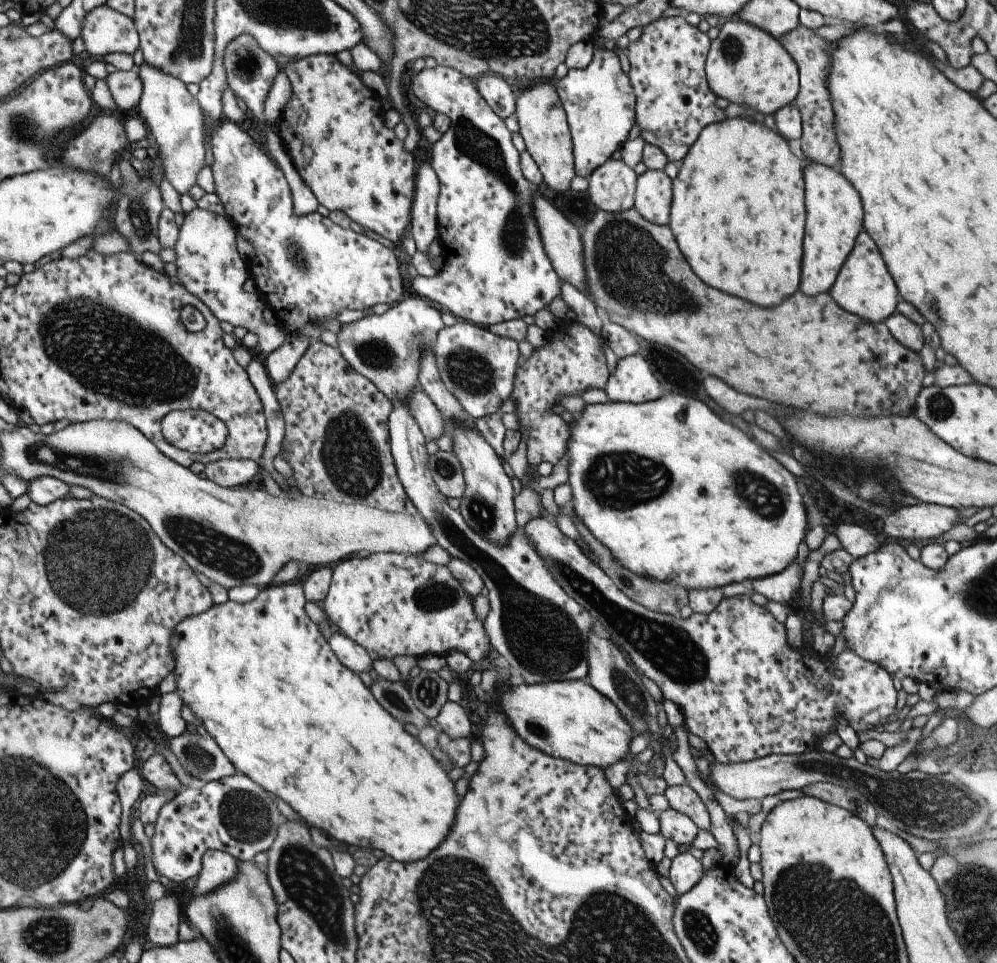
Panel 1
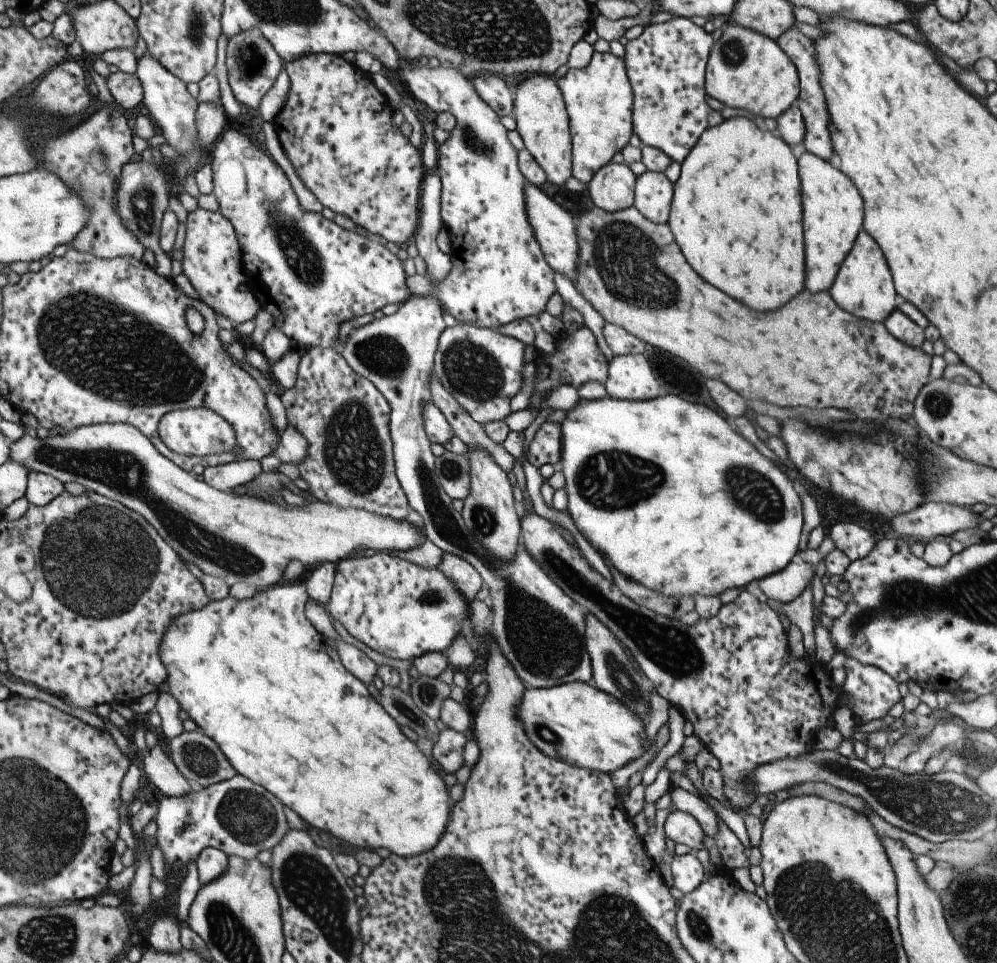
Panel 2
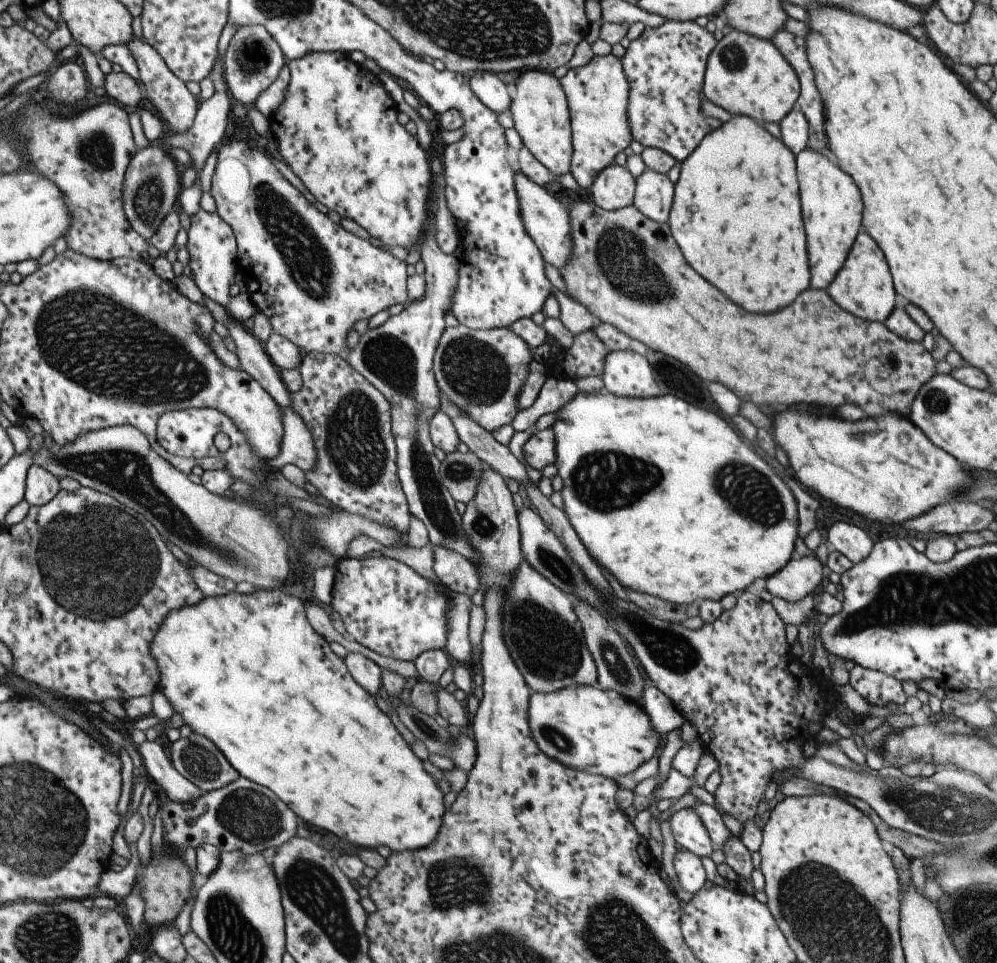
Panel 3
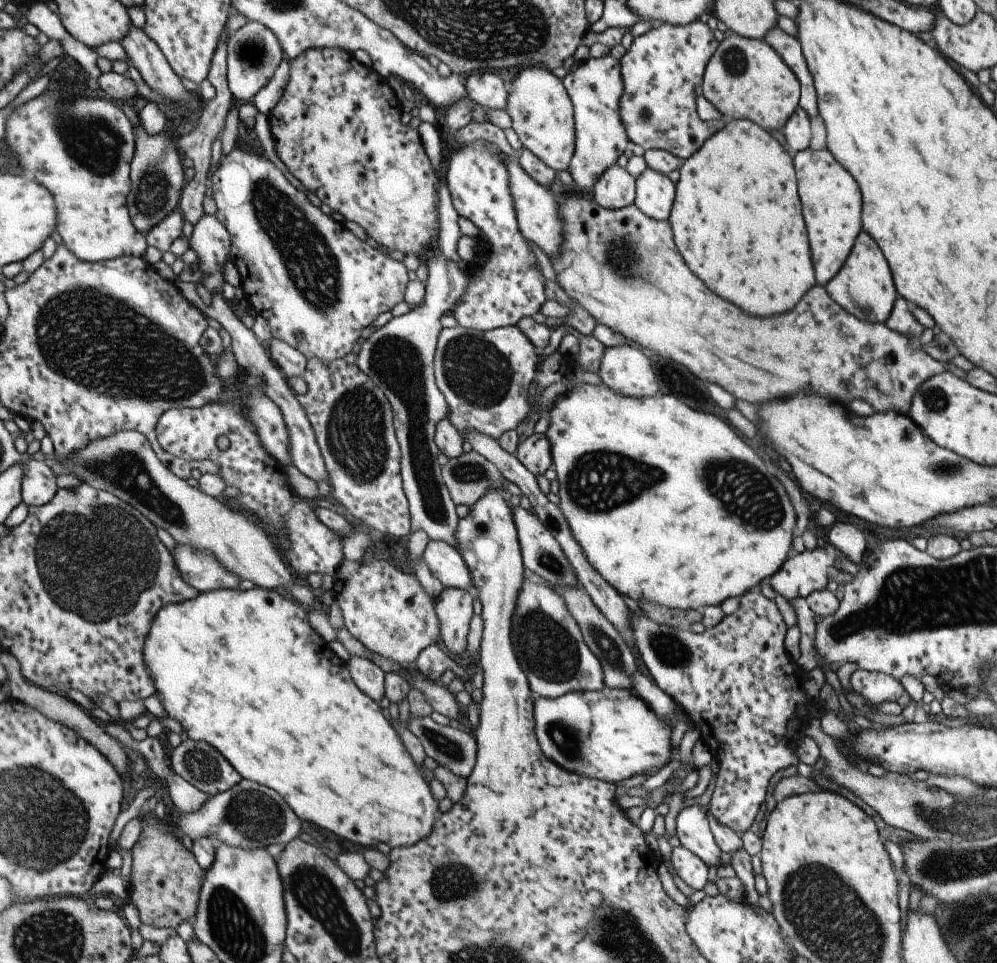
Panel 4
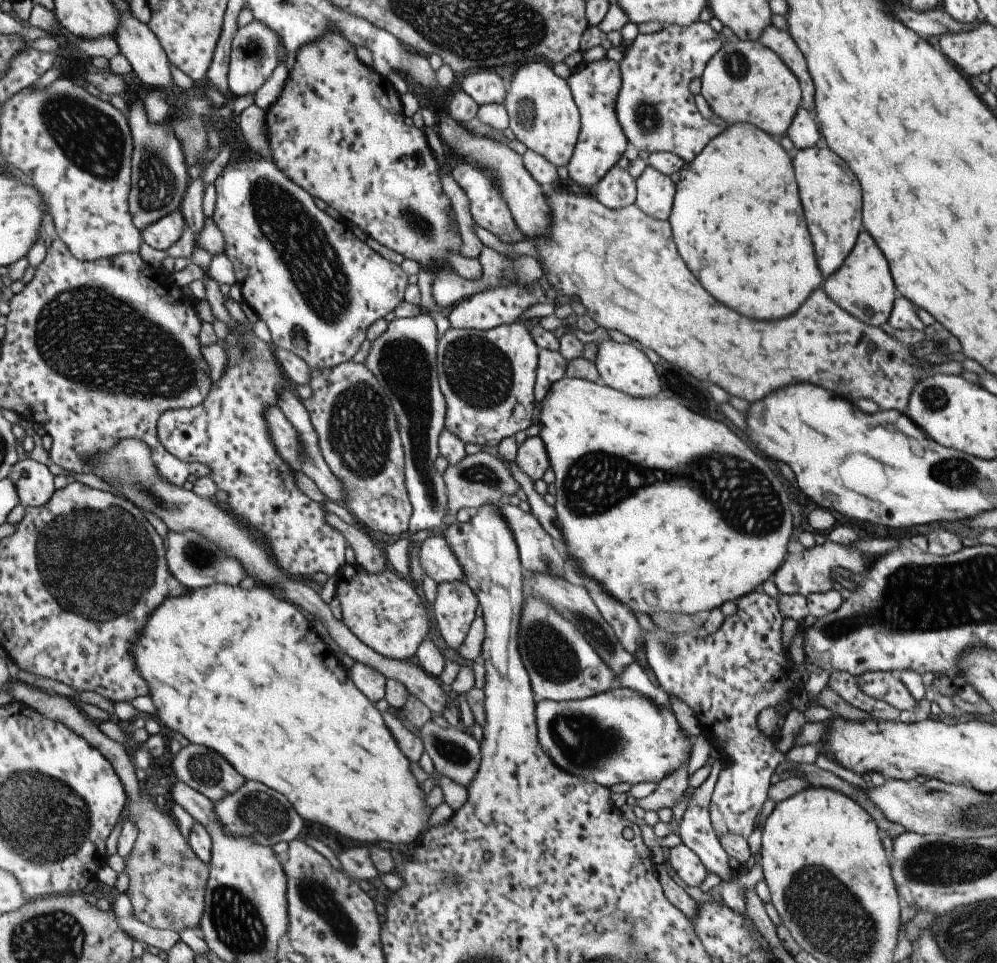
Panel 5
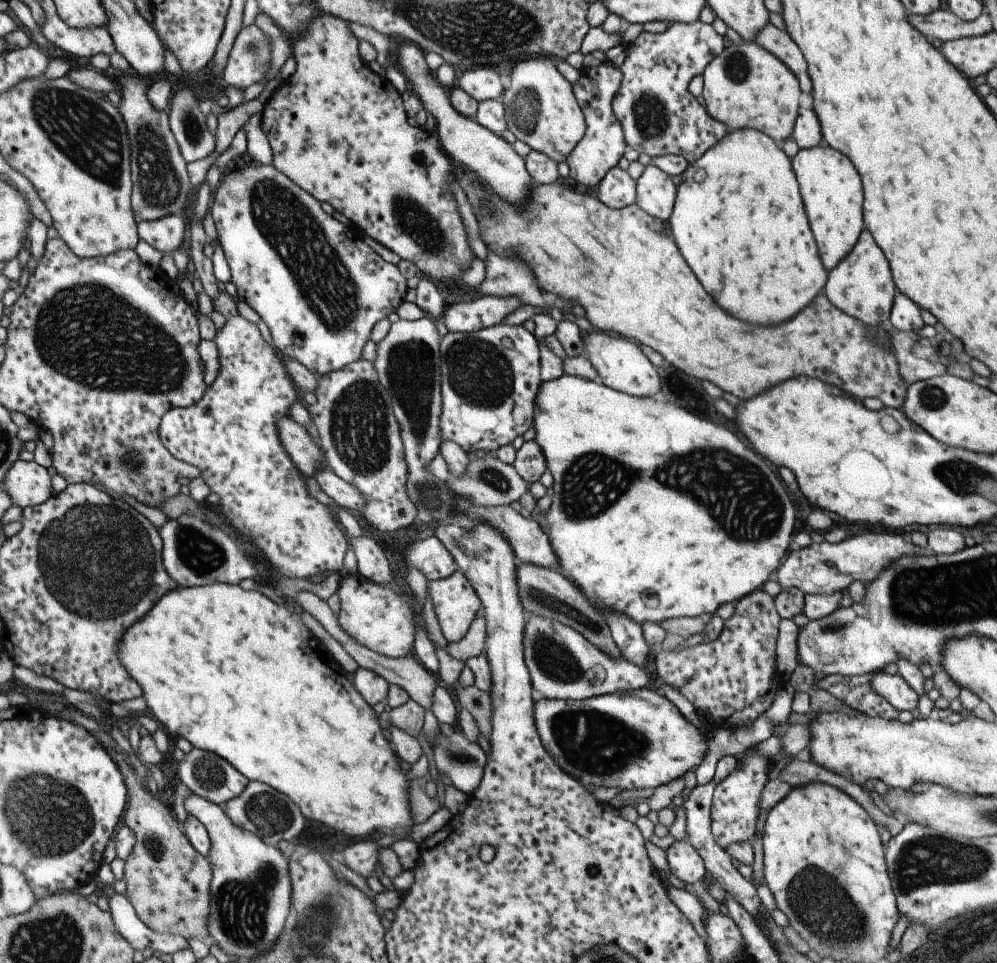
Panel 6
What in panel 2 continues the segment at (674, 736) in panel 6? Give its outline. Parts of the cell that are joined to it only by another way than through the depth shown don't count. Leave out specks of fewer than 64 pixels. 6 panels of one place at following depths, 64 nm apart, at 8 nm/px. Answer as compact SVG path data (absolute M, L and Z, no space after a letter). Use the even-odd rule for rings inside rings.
M580 681L539 689L525 688L516 708L516 716L526 738L543 755L583 769L610 774L649 749L644 738L643 723L631 711L609 694Z

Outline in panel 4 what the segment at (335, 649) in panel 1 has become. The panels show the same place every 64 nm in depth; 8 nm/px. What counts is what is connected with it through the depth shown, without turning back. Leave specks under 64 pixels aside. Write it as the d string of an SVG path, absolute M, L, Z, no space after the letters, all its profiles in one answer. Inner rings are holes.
M351 655L345 664L353 685L378 704L384 696L384 673L363 657Z

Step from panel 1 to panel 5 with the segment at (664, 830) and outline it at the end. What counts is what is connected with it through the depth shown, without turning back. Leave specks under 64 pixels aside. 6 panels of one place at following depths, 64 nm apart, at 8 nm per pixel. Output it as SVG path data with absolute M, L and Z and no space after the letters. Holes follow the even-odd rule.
M711 760L709 776L705 778L704 784L694 789L693 795L683 812L683 816L681 816L681 820L679 820L677 832L680 842L685 844L689 850L692 850L697 855L697 858L699 858L707 872L715 874L720 882L729 882L737 872L731 869L727 864L727 854L725 854L725 850L723 850L723 847L719 844L715 834L713 834L713 827L711 826L708 815L711 793L713 792L713 787L720 770L721 766L719 766L719 760Z

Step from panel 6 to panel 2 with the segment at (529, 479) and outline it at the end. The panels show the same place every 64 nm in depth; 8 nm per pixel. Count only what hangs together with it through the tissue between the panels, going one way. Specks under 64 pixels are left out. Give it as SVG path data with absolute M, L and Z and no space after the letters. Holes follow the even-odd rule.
M543 422L529 442L526 460L539 469L543 464L557 466L560 460L562 432L560 424Z

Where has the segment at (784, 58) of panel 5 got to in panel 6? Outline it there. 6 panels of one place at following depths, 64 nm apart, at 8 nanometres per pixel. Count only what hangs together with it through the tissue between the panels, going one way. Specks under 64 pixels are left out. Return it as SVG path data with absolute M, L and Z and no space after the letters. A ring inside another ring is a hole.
M768 23L762 30L759 30L753 42L774 55L797 78L800 92L805 94L812 92L805 60L786 32Z

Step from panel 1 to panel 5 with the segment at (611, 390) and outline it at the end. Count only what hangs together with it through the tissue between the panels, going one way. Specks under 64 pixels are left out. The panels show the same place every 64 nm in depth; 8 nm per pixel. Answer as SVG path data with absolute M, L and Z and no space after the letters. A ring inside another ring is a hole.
M615 337L605 340L605 342L595 343L595 346L597 346L597 350L595 350L593 364L600 376L599 381L605 386L637 398L654 397L659 392L657 374L653 370L654 365L643 352L631 344L618 343Z

